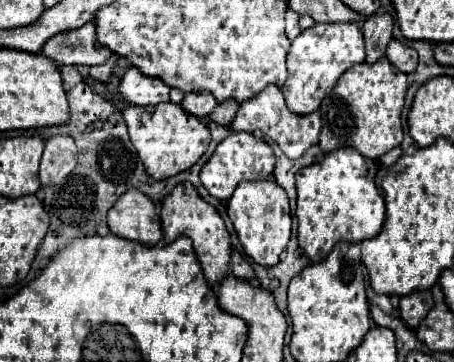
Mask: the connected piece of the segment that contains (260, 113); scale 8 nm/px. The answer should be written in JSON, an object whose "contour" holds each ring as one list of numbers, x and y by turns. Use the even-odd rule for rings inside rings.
{"contour":[[270,85,260,95,256,95,250,101,244,101,240,105,230,127,232,127,232,131,250,131,250,133,262,131,264,135,268,135,272,141,276,141,280,145,284,155,288,155,290,159,298,159,310,147,318,145,318,137,320,137,320,131,322,131,322,119,320,119,320,111,314,111,314,113,308,113,308,115,292,113,284,103,282,89,278,85]]}

